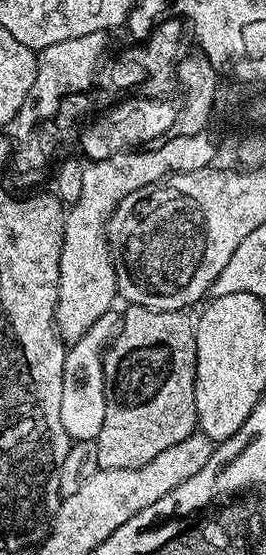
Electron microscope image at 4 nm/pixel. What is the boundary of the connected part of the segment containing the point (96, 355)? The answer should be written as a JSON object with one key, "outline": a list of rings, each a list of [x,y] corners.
{"outline":[[[111,309],[108,313],[104,313],[104,317],[100,317],[95,321],[92,329],[88,329],[88,333],[84,333],[84,337],[80,337],[76,342],[69,344],[64,357],[64,373],[62,374],[64,377],[64,393],[60,396],[60,421],[64,421],[64,429],[69,433],[71,440],[79,443],[90,443],[97,440],[100,433],[100,425],[104,425],[106,378],[102,368],[102,352],[106,350],[110,340],[118,334],[119,326],[119,312]]]}

